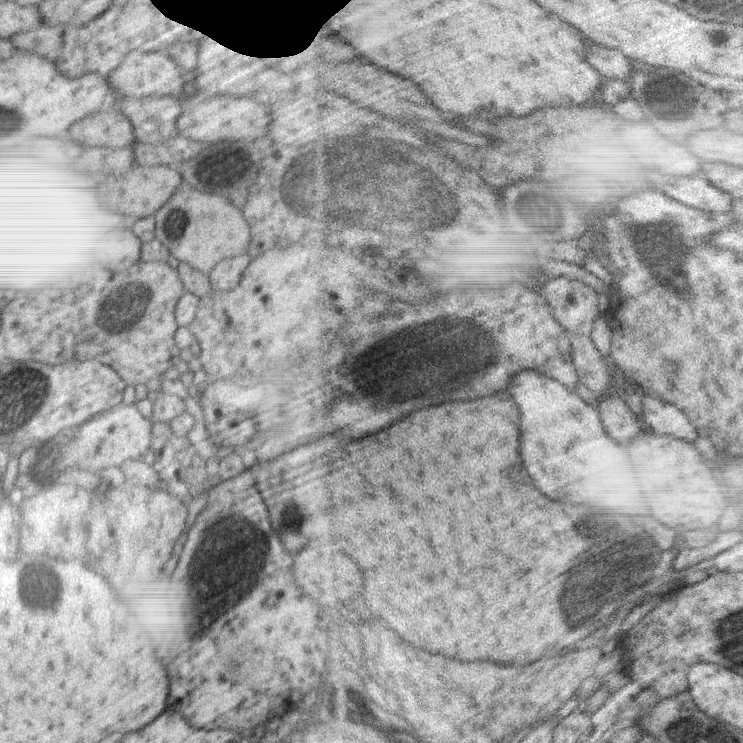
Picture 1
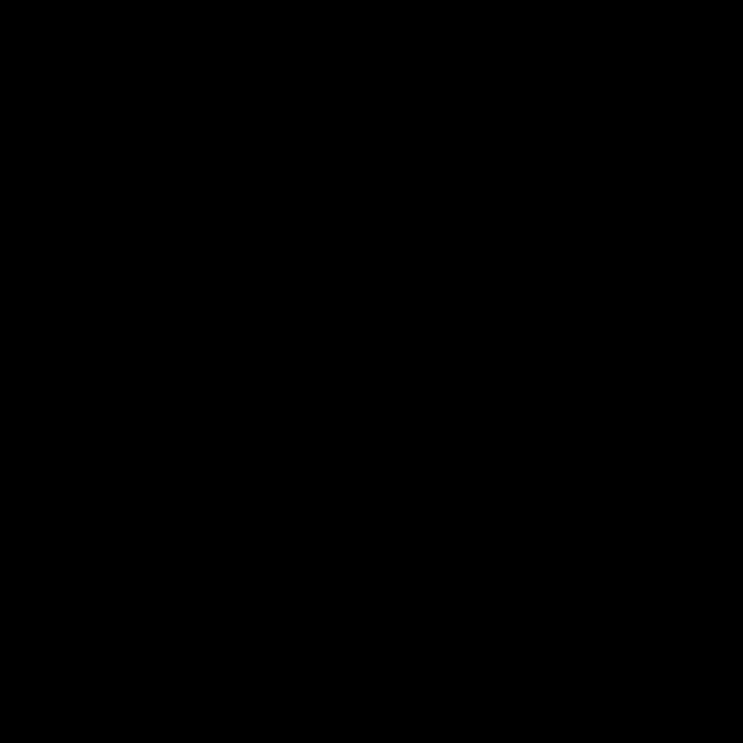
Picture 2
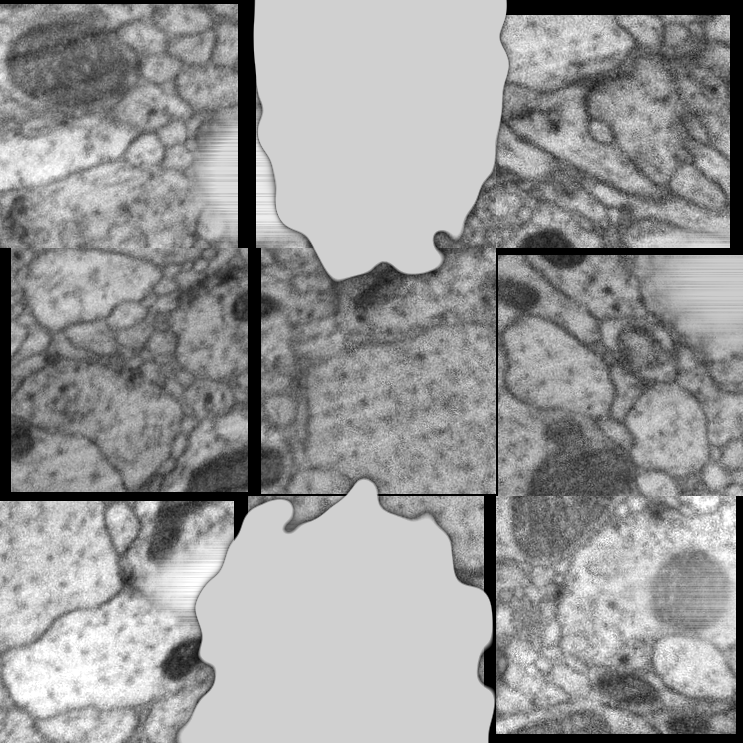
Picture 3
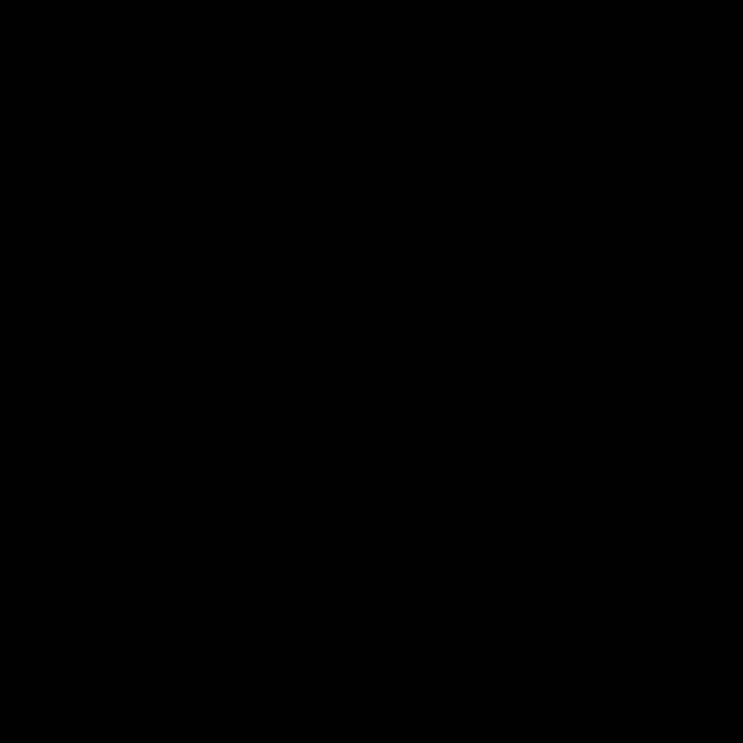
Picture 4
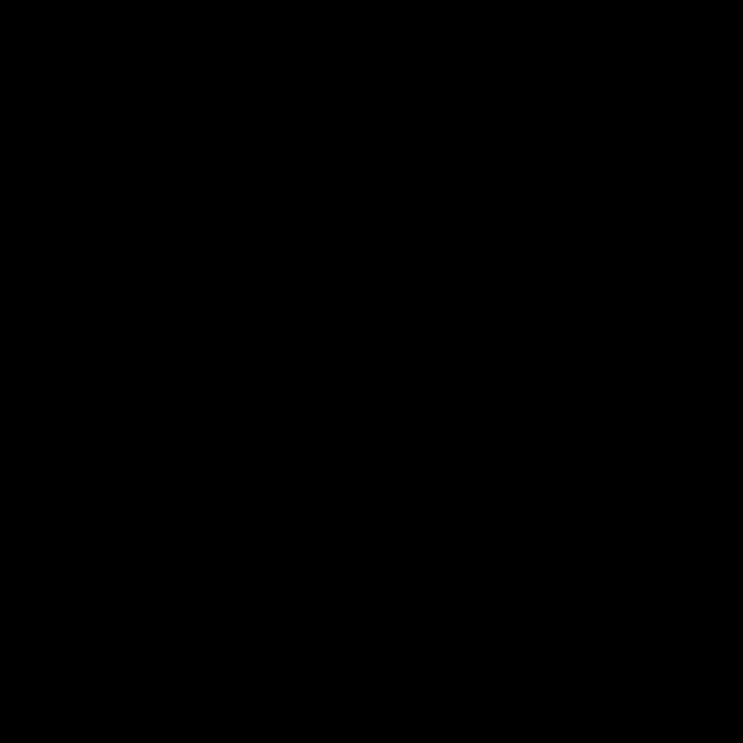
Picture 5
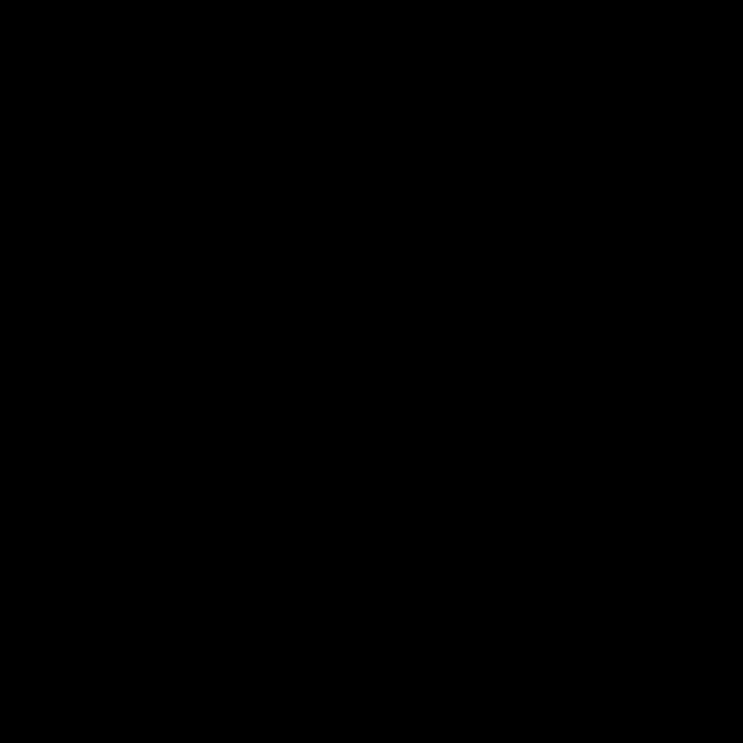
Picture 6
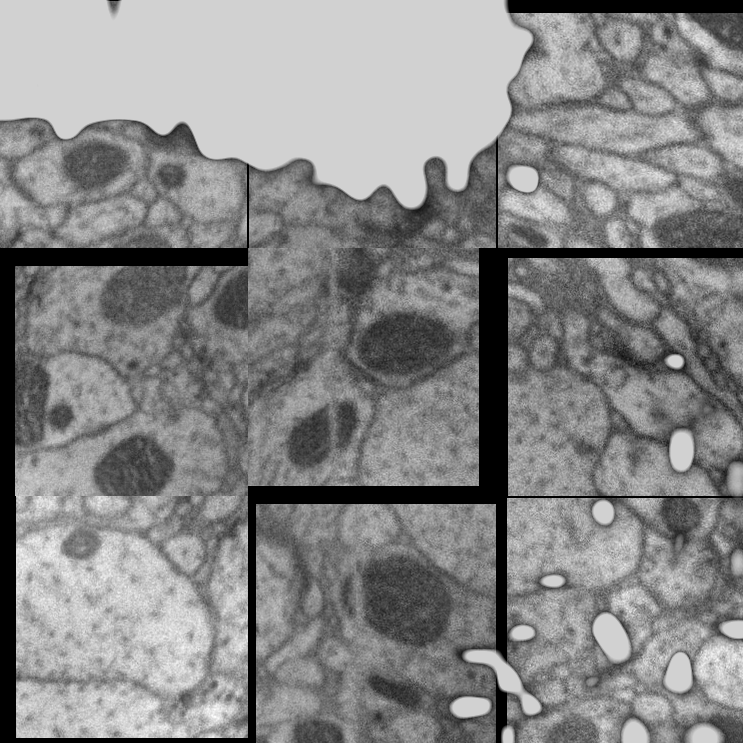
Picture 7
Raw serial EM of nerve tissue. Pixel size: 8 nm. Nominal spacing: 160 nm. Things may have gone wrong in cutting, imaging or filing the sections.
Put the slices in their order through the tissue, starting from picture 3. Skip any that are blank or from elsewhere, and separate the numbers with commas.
3, 1, 7

